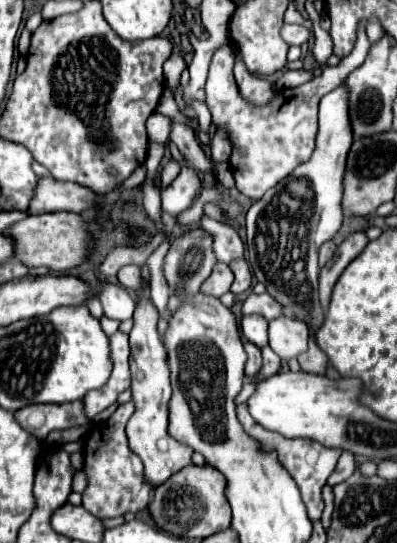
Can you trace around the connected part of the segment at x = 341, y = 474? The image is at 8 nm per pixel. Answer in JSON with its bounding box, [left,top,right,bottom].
[327,451,357,487]

